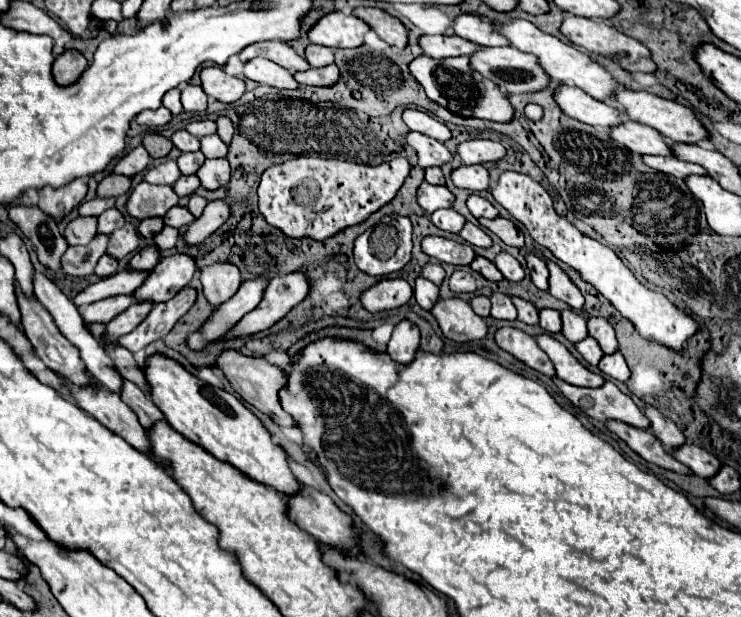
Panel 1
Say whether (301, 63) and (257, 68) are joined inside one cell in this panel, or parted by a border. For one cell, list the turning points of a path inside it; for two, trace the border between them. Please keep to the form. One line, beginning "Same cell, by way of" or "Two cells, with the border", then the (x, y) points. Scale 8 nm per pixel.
Two cells, with the border (244, 63), (256, 57), (266, 58), (267, 60), (272, 60), (273, 62), (275, 62), (275, 64), (278, 64), (279, 66), (286, 68), (293, 75)

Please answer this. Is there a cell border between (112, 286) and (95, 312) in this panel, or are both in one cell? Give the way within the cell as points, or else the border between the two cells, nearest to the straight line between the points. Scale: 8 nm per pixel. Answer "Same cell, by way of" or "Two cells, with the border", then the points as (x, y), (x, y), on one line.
Two cells, with the border (78, 307), (82, 307), (82, 305), (89, 305), (95, 303), (97, 302), (97, 300), (107, 299), (109, 298), (109, 296), (134, 294)

